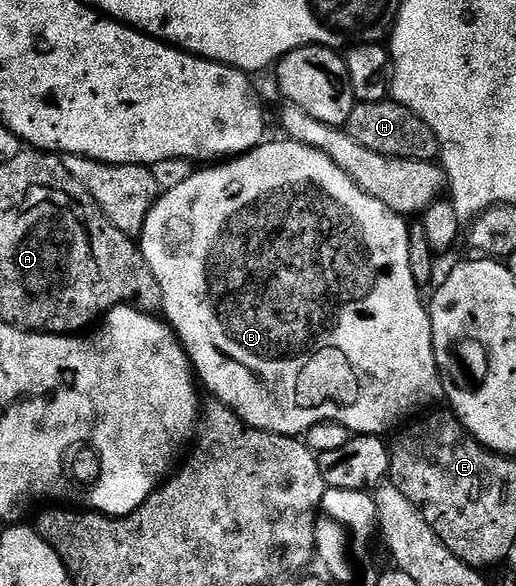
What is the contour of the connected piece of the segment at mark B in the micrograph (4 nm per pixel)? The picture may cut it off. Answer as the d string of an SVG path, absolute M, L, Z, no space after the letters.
M269 140L267 143L259 144L255 149L251 149L249 153L235 159L228 159L223 163L216 163L211 167L201 168L204 169L201 173L200 170L193 172L192 176L184 178L184 181L178 187L161 192L157 196L156 204L152 206L151 211L146 215L144 229L138 234L138 244L140 254L146 259L146 263L156 280L156 286L160 288L160 307L163 320L172 326L173 333L176 334L176 338L184 346L184 351L188 354L188 360L192 363L199 384L203 388L205 385L212 392L209 394L215 400L221 401L226 408L233 409L244 420L245 425L253 429L261 429L267 433L281 433L287 437L300 437L307 434L308 429L314 427L319 421L336 421L340 425L344 425L348 429L349 434L352 435L385 435L384 433L388 432L391 434L397 428L395 425L399 421L405 420L404 422L407 422L409 419L415 418L421 411L432 407L427 407L427 405L434 404L436 400L441 400L442 397L442 382L440 371L436 367L436 352L434 351L434 339L432 338L432 319L429 310L426 308L425 298L424 301L420 298L420 293L422 293L421 286L416 284L414 275L410 275L409 222L404 222L407 220L401 214L390 211L390 207L386 207L386 203L374 199L374 195L363 193L352 182L350 175L346 175L346 171L342 171L342 167L335 165L322 151L318 151L314 147L306 147L297 141L279 140L272 142Z

